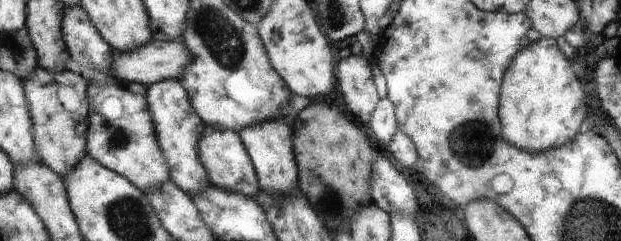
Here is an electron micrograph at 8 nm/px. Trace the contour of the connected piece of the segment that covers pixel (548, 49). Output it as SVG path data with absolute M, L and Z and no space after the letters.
M542 36L537 41L531 41L529 47L517 52L502 78L501 104L499 104L499 118L503 124L501 138L530 153L543 153L562 147L565 142L577 136L579 126L585 120L583 98L585 98L583 86L577 80L565 54L557 48L555 39Z

